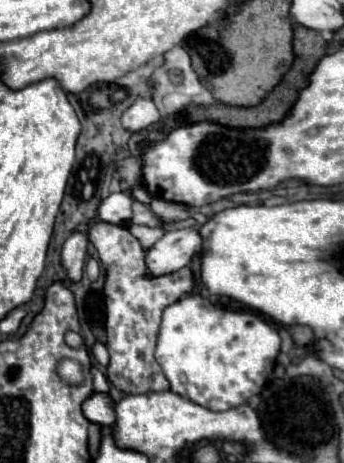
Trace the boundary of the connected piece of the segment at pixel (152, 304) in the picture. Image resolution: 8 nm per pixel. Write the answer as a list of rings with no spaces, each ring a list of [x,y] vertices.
[[[97,221],[89,229],[89,239],[95,245],[101,265],[105,269],[105,329],[107,329],[107,379],[127,395],[139,395],[149,391],[167,391],[169,381],[155,361],[155,341],[161,325],[161,313],[167,305],[189,295],[195,285],[191,267],[181,267],[179,271],[149,277],[147,275],[147,251],[141,241],[131,235],[129,227],[117,227]]]

